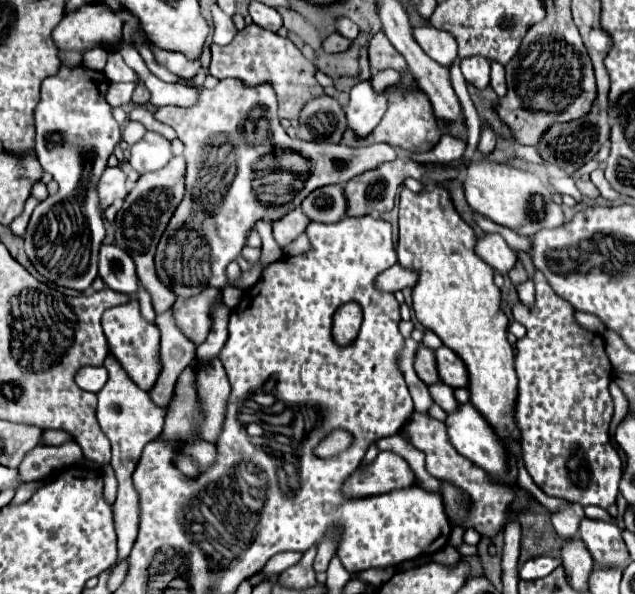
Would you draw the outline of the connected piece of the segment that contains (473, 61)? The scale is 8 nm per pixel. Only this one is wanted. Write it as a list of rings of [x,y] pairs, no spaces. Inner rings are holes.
[[[482,57],[462,59],[460,69],[462,69],[462,75],[466,77],[466,81],[470,85],[474,85],[476,89],[486,89],[490,85],[490,61],[486,61]]]

